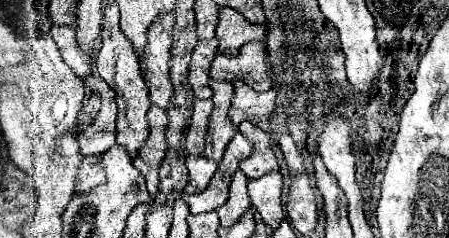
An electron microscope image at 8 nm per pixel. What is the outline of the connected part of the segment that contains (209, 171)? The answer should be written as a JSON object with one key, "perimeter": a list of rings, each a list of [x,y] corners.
{"perimeter":[[[188,155],[186,157],[186,167],[188,167],[188,185],[186,185],[186,193],[188,195],[196,195],[202,193],[212,175],[218,169],[218,163],[208,159],[208,157],[198,157],[198,155]]]}

